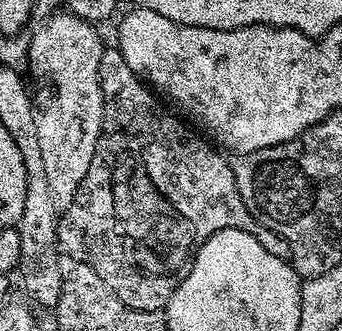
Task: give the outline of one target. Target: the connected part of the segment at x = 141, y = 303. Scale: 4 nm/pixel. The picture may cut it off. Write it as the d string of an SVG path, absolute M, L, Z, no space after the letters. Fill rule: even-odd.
M105 47L102 62L98 62L98 78L104 95L102 130L98 142L94 146L94 158L90 158L90 170L86 170L86 178L82 178L82 186L78 186L78 194L74 194L74 202L70 202L70 206L63 209L56 225L56 242L59 251L69 261L88 262L88 265L94 270L94 274L98 274L98 278L102 278L102 282L106 282L106 286L110 286L110 290L114 290L114 294L125 306L139 312L158 312L167 309L168 300L174 294L174 290L183 282L186 274L190 274L190 266L196 257L196 251L214 234L218 234L218 230L233 228L248 232L254 238L258 238L258 242L262 242L262 246L266 246L266 250L270 250L270 254L274 254L274 258L291 261L290 246L286 246L286 242L278 234L274 234L274 230L270 230L259 224L257 220L252 219L250 210L246 210L246 206L237 196L234 170L229 157L223 151L213 147L199 131L189 127L179 115L171 116L159 104L161 101L154 95L153 89L145 84L139 76L136 76L134 70L130 70L130 66L126 66L122 54L115 47Z

